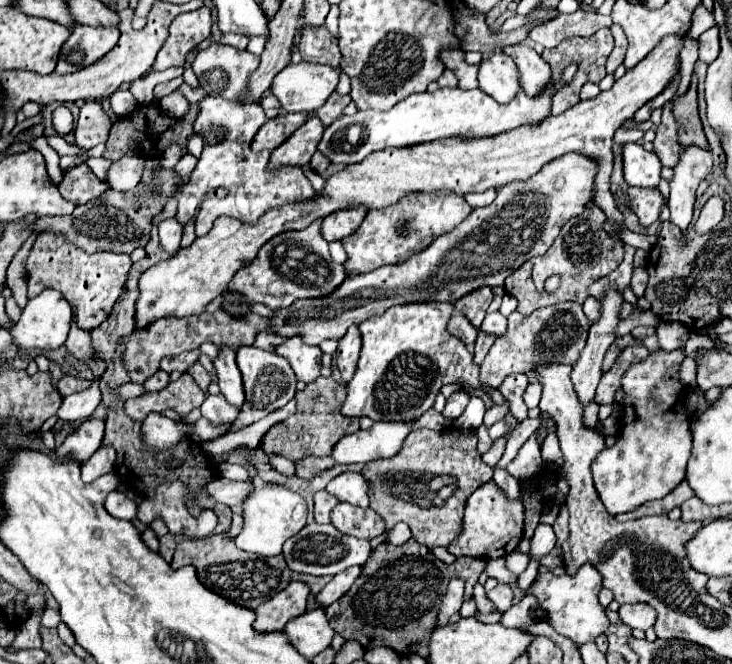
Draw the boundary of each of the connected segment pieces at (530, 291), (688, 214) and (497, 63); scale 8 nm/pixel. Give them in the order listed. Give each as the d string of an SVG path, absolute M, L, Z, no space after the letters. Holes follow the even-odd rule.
M593 202L587 204L583 214L571 218L565 222L561 228L561 234L555 238L553 246L547 250L547 254L539 258L527 260L521 268L517 268L507 280L505 280L505 290L507 294L515 296L519 300L517 310L521 314L531 314L535 308L543 308L547 304L557 304L565 300L577 300L583 304L583 300L589 296L587 286L607 274L611 274L619 262L623 260L623 248L619 242L613 242L607 232L603 230L605 224L605 214L601 208L597 208ZM553 276L561 276L561 286L553 294L543 290L543 282Z
M687 146L683 148L683 156L679 156L679 164L673 168L673 178L669 182L671 186L669 220L677 224L681 230L685 230L693 218L695 190L699 182L707 178L711 166L713 166L713 158L709 150L703 150L699 146Z
M495 52L493 56L481 62L479 90L495 98L499 104L507 104L509 100L515 98L515 92L521 90L521 84L519 84L519 70L515 70L511 56Z

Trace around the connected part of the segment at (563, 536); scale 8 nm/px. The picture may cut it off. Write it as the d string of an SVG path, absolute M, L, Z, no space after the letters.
M561 506L561 512L559 512L559 516L557 516L555 524L553 524L553 530L557 534L557 544L561 546L569 536L569 512L567 512L565 506Z

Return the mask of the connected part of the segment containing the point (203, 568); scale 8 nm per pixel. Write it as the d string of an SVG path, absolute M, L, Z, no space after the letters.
M213 534L199 540L183 540L177 544L171 566L181 568L187 564L193 564L197 568L197 576L203 586L231 600L233 604L239 604L251 610L267 602L271 596L279 594L289 582L303 578L303 574L291 572L287 568L283 556L255 556L251 552L239 550L233 540L235 538L229 538L227 534Z

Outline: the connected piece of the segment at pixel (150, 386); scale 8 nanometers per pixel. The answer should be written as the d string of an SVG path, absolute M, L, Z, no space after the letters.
M159 370L157 374L153 374L151 378L147 378L147 380L143 382L145 390L151 390L151 392L155 392L155 390L163 390L167 384L169 384L169 374L163 372L163 370Z

